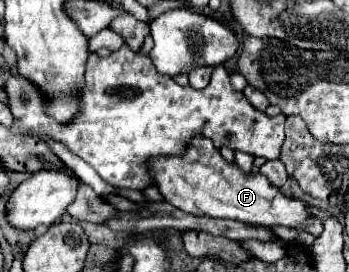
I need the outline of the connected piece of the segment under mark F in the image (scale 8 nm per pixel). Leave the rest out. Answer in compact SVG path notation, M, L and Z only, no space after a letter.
M203 136L191 138L181 156L159 156L149 160L149 174L153 182L157 182L163 198L187 214L287 228L301 228L313 218L303 200L285 196L277 186L271 186L263 174L243 172L235 162L227 162L219 150L215 150L215 144Z

